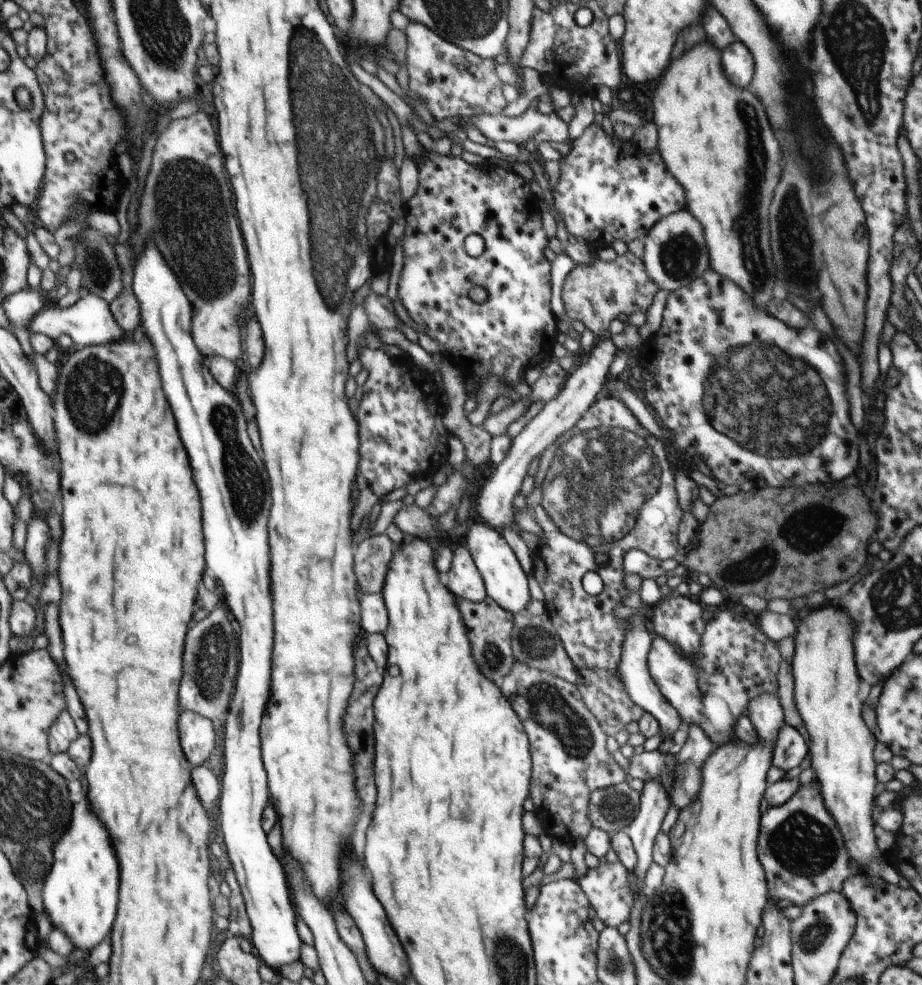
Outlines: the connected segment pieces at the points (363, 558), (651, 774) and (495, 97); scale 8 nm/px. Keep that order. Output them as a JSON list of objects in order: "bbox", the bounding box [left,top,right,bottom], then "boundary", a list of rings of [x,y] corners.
[{"bbox":[354,532,396,594],"boundary":[[[386,532],[358,544],[354,556],[354,570],[362,594],[383,592],[385,576],[395,549],[396,543],[386,535]]]},{"bbox":[628,749,677,792],"boundary":[[[658,749],[652,752],[641,752],[629,758],[628,774],[632,778],[640,778],[646,782],[647,780],[660,779],[665,789],[669,792],[677,759],[674,753],[661,753]]]},{"bbox":[404,21,508,120],"boundary":[[[410,21],[404,31],[407,36],[406,68],[409,76],[407,93],[415,93],[435,120],[448,117],[463,119],[482,113],[498,114],[506,108],[508,103],[502,93],[504,83],[496,72],[498,59],[483,59],[414,21]]]}]

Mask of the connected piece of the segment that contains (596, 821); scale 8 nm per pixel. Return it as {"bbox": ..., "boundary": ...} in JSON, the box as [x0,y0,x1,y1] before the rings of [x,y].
{"bbox":[589,782,641,835],"boundary":[[[628,782],[605,789],[596,789],[589,796],[589,820],[594,827],[604,830],[609,835],[624,831],[637,816],[641,805],[641,793],[632,789]]]}

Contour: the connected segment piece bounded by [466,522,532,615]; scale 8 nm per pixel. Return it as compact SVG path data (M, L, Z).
M471 522L470 531L466 537L466 548L470 551L475 565L482 575L487 596L493 598L504 610L518 614L527 610L528 603L532 600L529 589L529 575L527 575L512 550L512 547L501 536L500 530L492 528L486 523Z

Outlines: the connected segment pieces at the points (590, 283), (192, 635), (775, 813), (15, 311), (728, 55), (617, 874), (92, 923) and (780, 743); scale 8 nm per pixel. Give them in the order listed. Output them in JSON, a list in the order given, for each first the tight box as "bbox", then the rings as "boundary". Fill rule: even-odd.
[{"bbox":[562,251,659,337],"boundary":[[[628,251],[609,263],[594,257],[592,265],[576,266],[565,279],[562,300],[572,323],[580,321],[596,337],[604,337],[608,335],[610,322],[620,314],[646,313],[658,291],[659,286],[649,279],[643,260]]]},{"bbox":[180,606,238,722],"boundary":[[[222,606],[215,608],[202,622],[196,622],[192,632],[188,632],[188,652],[184,652],[188,664],[184,664],[184,684],[180,684],[180,704],[210,720],[224,722],[238,674],[238,654],[238,638]]]},{"bbox":[758,782,860,907],"boundary":[[[819,782],[800,784],[788,802],[762,816],[758,858],[766,870],[770,901],[803,907],[820,895],[841,892],[844,881],[860,874],[844,844],[841,830],[823,803]]]},{"bbox":[1,286,48,362],"boundary":[[[40,286],[28,287],[28,290],[17,292],[15,295],[7,296],[1,304],[9,320],[10,330],[19,340],[25,355],[33,362],[31,354],[34,353],[29,341],[29,329],[31,318],[48,302],[46,291]]]},{"bbox":[722,42,754,88],"boundary":[[[732,42],[722,54],[722,66],[732,84],[746,88],[754,74],[754,62],[750,50],[742,42]]]},{"bbox":[577,861,635,928],"boundary":[[[601,861],[598,868],[589,869],[586,876],[580,877],[577,881],[586,893],[592,908],[596,910],[597,918],[606,927],[618,928],[622,922],[629,920],[635,898],[629,882],[629,870],[624,865],[620,862],[610,864],[607,861]]]},{"bbox":[44,784,120,952],"boundary":[[[83,784],[82,799],[75,804],[72,824],[53,846],[53,865],[44,882],[44,908],[54,928],[63,930],[73,940],[75,948],[91,952],[112,930],[118,904],[120,866],[110,834],[94,814],[86,790]]]},{"bbox":[773,722,809,771],"boundary":[[[785,722],[773,744],[773,765],[784,771],[789,771],[791,768],[802,764],[806,754],[809,754],[809,746],[806,746],[806,740],[796,728],[788,726]]]}]

